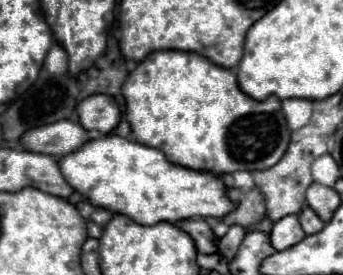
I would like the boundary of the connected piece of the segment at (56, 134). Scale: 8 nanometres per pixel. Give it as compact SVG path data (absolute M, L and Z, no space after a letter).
M59 120L55 124L29 130L21 142L31 152L41 152L61 158L77 152L89 140L91 140L89 132L81 124L71 120Z

